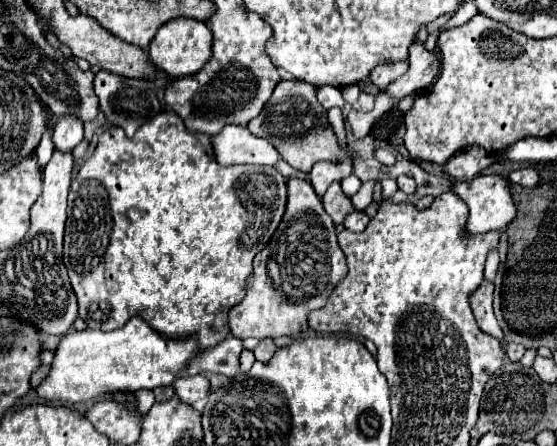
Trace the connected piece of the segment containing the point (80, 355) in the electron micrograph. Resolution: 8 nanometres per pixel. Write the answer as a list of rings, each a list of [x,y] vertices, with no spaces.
[[[141,317],[129,319],[129,323],[121,329],[103,333],[103,331],[69,331],[61,343],[57,345],[53,353],[53,363],[49,375],[41,381],[37,387],[37,395],[45,401],[51,403],[61,403],[61,405],[73,405],[79,401],[91,401],[97,399],[105,393],[117,391],[117,389],[155,389],[161,385],[171,385],[175,375],[185,367],[189,359],[197,355],[197,345],[193,339],[179,339],[177,343],[173,339],[165,339],[159,333],[155,333]]]

